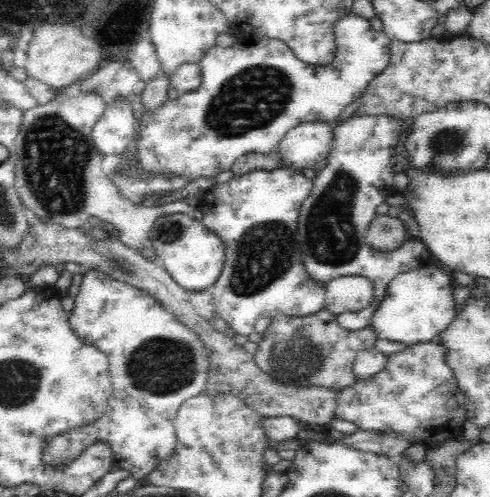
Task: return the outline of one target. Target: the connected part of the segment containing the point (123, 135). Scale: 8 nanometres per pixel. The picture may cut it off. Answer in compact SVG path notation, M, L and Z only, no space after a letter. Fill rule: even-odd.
M117 97L104 113L91 132L94 146L101 154L119 156L127 153L137 134L134 113Z

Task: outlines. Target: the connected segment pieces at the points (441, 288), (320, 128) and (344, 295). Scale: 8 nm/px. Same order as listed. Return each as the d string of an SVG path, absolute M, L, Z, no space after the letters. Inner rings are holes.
M423 267L396 276L390 282L378 311L374 313L370 328L376 338L408 347L430 343L434 336L442 335L458 314L452 296L454 284L450 271L443 268L432 270Z
M310 122L289 130L276 150L281 156L280 167L303 171L313 166L331 152L333 125Z
M342 276L325 285L325 309L338 317L370 307L374 300L374 283L363 276Z

